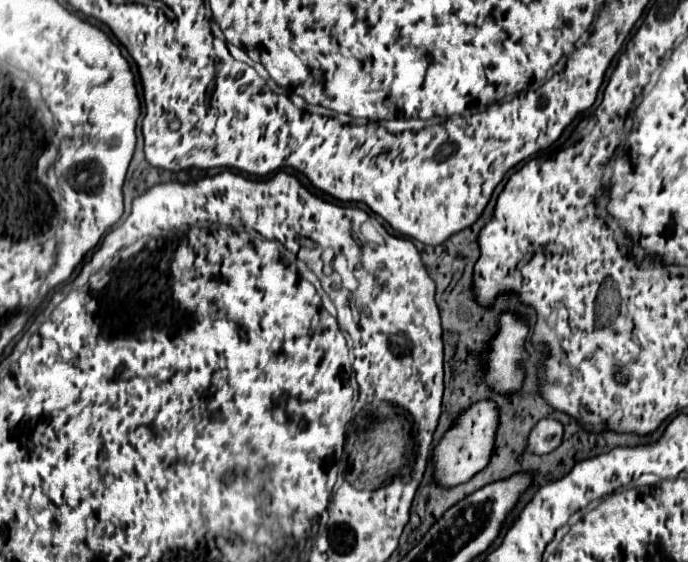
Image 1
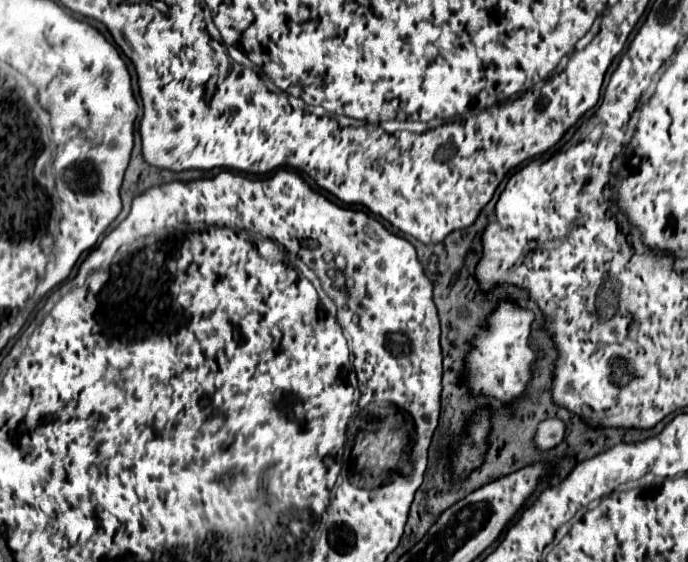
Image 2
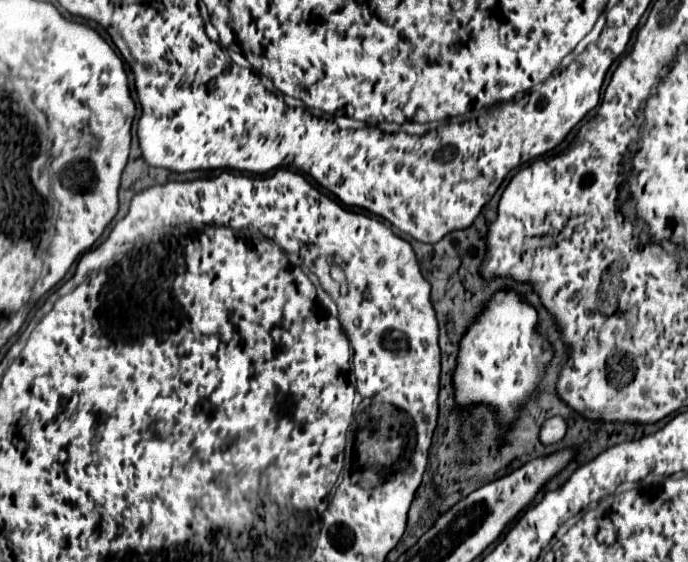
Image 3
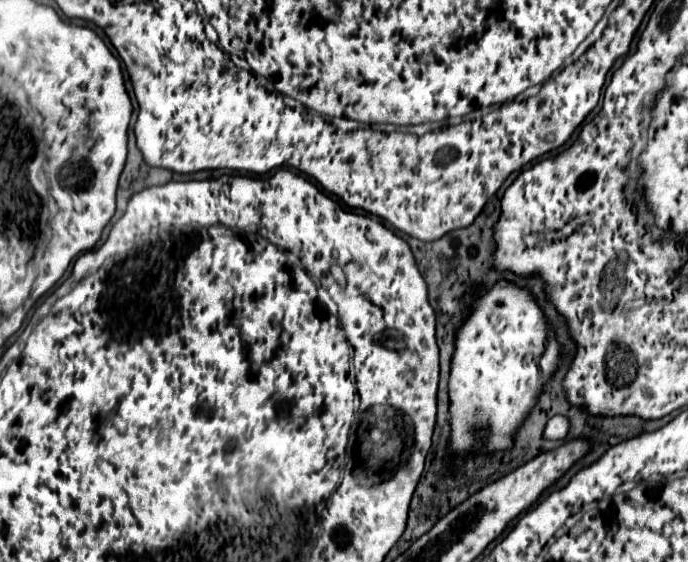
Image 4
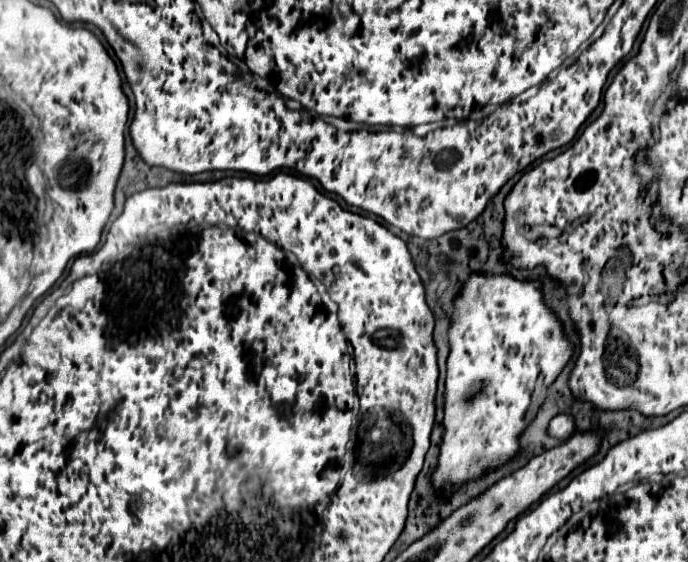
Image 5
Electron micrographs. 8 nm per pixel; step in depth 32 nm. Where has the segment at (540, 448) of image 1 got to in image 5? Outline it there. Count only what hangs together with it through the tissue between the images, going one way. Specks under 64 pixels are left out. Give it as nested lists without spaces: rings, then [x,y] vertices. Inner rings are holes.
[[[558,414],[548,424],[548,436],[558,440],[568,440],[574,432],[574,420],[570,414]]]

